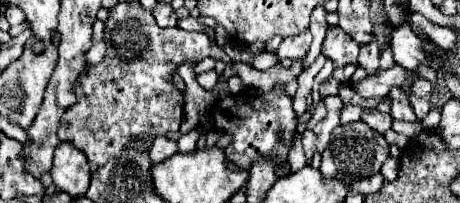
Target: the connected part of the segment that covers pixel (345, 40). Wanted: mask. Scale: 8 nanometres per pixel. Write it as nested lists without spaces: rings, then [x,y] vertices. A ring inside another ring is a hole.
[[[330,26],[322,44],[322,52],[326,58],[334,60],[336,66],[346,66],[350,62],[358,62],[358,46],[340,26]]]

